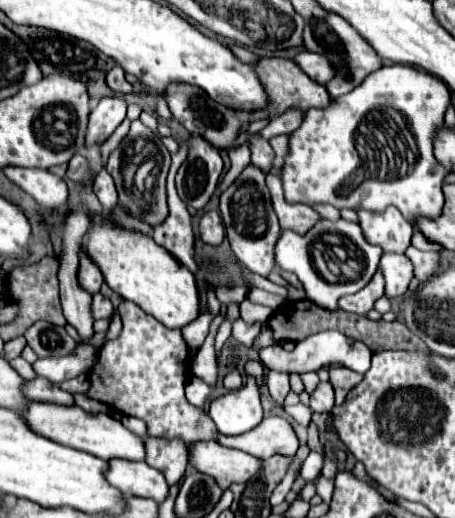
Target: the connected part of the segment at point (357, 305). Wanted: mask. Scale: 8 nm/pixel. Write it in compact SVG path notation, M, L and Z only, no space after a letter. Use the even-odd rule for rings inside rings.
M380 270L374 274L372 282L362 288L360 292L352 294L352 296L344 296L340 298L340 306L342 310L346 312L354 312L354 314L360 314L360 316L366 316L372 308L374 308L374 302L378 298L384 296L384 276L380 274Z

